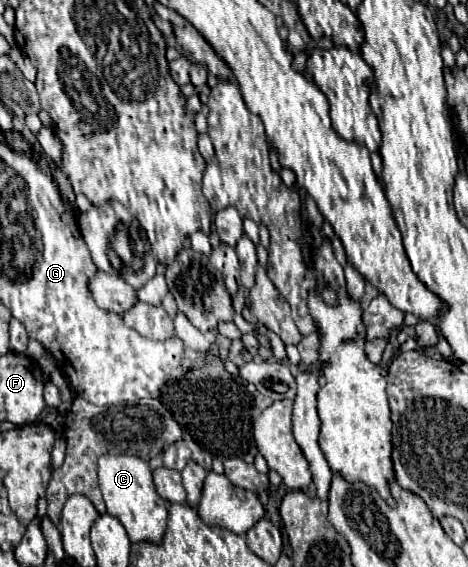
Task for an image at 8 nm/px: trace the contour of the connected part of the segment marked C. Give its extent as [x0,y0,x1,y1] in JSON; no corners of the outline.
[98,455,168,543]

